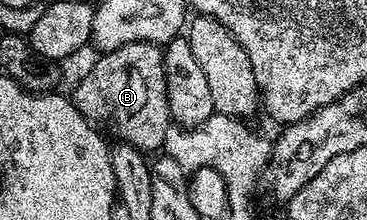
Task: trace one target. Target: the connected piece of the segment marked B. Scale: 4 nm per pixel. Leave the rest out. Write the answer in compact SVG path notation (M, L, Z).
M147 41L128 43L110 53L102 53L99 61L79 79L72 92L75 107L91 123L111 121L118 129L126 125L124 141L132 147L143 151L161 150L172 128L162 55L163 50L159 46Z

